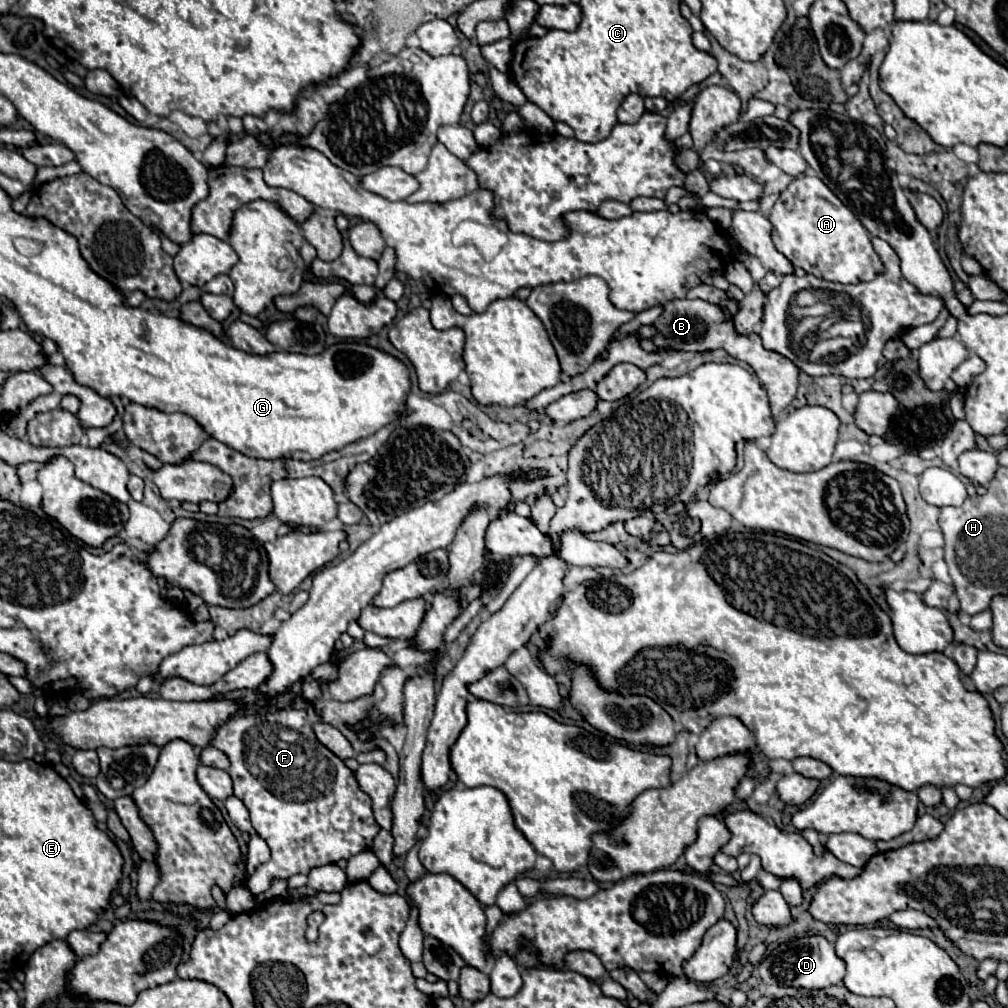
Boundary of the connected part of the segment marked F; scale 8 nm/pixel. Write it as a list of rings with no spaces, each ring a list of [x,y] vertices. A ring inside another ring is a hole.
[[[278,710],[274,714],[234,716],[230,722],[226,722],[226,726],[218,728],[212,746],[230,758],[232,766],[228,774],[232,774],[234,796],[244,802],[250,812],[252,828],[272,852],[272,858],[246,880],[246,888],[252,896],[266,892],[272,886],[272,880],[288,880],[294,874],[308,874],[316,866],[334,864],[340,858],[348,860],[370,848],[374,834],[380,830],[372,816],[372,800],[360,790],[356,776],[346,768],[346,764],[318,742],[312,724],[308,722],[306,710]],[[322,800],[334,800],[334,804],[326,810]]]

